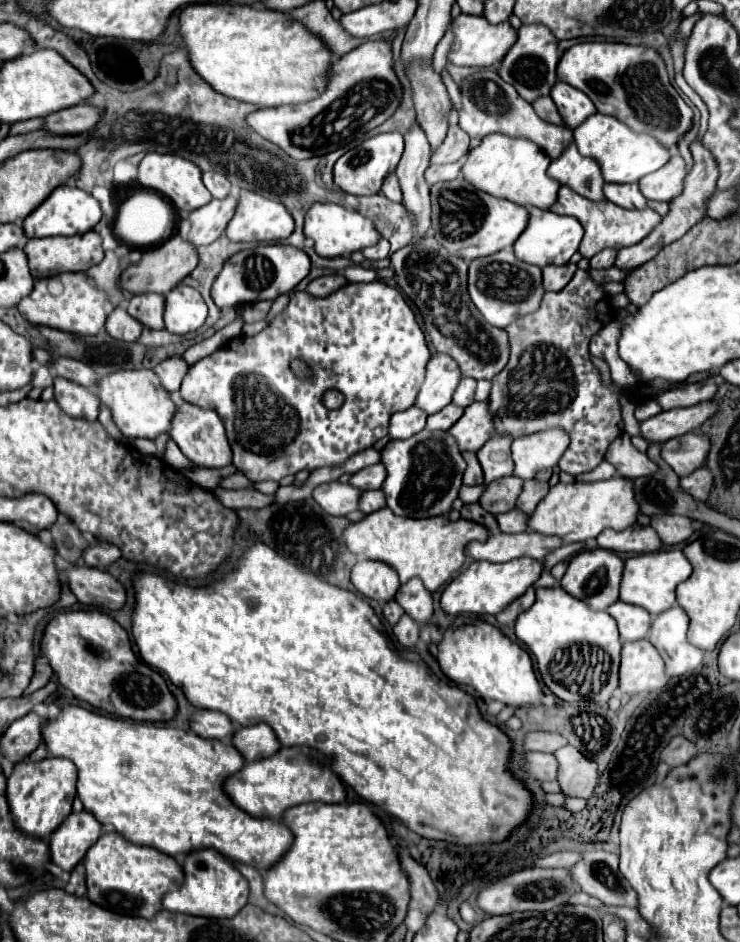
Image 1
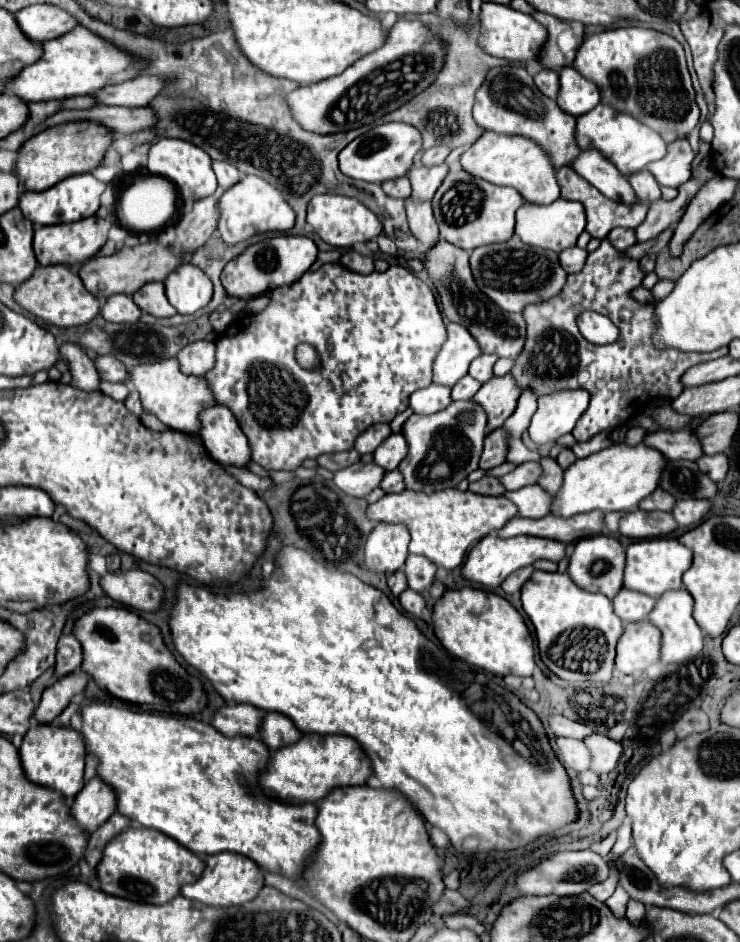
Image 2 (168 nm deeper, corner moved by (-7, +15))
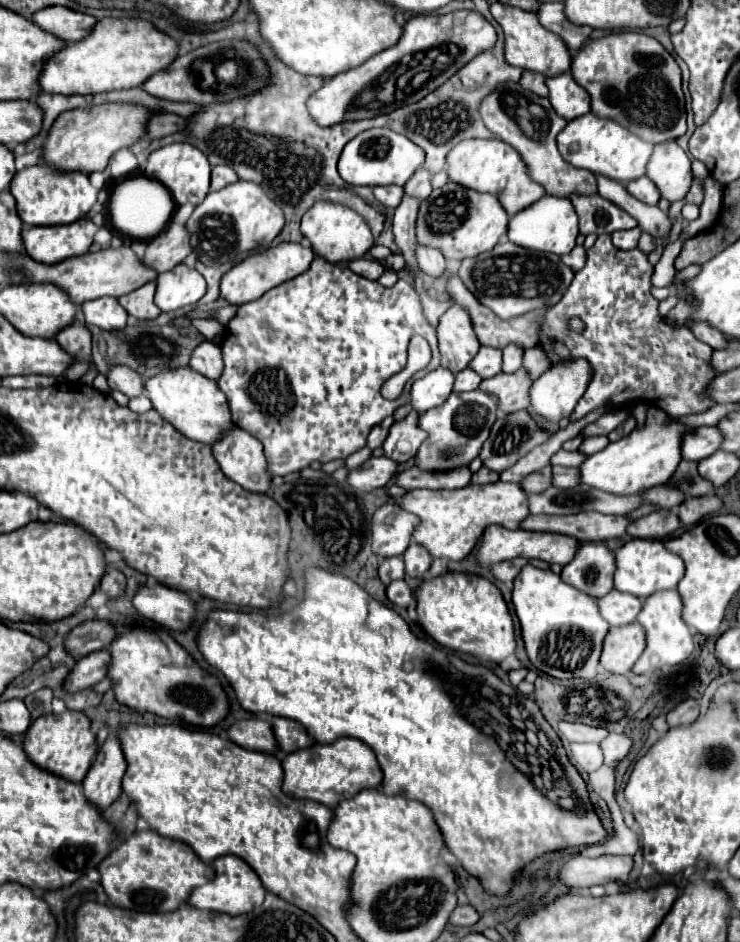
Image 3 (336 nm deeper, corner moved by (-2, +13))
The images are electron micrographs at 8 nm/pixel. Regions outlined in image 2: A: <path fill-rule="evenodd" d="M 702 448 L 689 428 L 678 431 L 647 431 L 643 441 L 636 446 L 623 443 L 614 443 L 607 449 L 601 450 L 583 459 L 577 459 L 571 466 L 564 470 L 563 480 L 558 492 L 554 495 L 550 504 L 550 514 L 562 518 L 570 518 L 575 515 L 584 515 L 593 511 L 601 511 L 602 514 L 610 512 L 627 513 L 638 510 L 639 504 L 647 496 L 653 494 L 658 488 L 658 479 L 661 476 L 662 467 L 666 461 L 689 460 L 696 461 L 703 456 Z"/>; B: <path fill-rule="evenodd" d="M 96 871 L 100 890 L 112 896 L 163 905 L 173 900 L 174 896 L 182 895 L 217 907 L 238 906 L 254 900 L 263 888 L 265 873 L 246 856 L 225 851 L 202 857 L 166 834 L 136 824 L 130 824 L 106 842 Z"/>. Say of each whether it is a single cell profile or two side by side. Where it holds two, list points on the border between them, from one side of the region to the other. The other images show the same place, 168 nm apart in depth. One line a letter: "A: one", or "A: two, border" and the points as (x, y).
A: two, border (640, 443), (658, 451), (666, 460)
B: two, border (204, 857), (204, 868), (200, 875), (196, 880), (185, 883), (179, 890), (180, 894)

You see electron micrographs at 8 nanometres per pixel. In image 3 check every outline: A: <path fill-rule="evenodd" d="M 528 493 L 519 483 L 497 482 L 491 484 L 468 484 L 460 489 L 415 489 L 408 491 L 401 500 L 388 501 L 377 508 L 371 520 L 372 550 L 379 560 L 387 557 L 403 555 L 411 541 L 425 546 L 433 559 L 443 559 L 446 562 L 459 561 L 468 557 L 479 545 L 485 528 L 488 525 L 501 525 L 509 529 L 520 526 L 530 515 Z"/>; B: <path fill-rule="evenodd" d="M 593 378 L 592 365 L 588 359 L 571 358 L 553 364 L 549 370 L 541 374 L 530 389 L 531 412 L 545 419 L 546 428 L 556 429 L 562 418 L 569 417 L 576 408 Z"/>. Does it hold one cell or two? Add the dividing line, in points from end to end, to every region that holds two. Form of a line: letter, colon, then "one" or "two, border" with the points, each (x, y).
A: two, border (396, 503), (413, 513), (419, 520), (412, 533), (413, 540)
B: one

